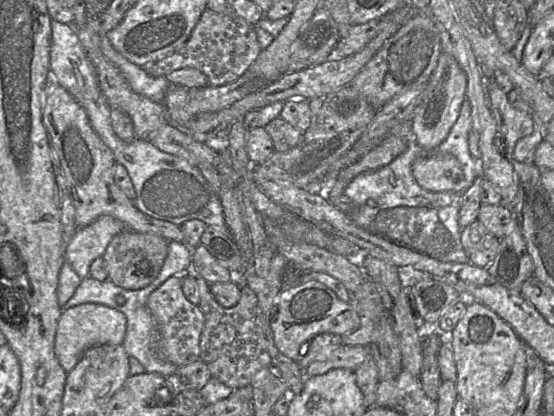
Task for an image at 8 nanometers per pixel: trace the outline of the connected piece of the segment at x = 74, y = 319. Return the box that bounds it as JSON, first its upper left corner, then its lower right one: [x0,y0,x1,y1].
[55,303,127,373]

